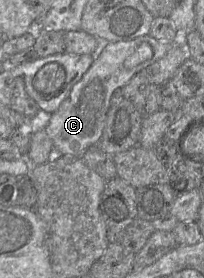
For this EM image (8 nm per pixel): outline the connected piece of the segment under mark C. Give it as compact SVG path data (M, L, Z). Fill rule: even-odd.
M149 34L124 41L100 41L93 63L75 83L58 109L49 117L46 132L57 154L80 157L89 147L96 145L102 136L112 95L134 75L162 58L175 42L163 42Z

